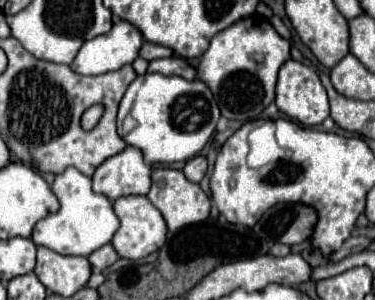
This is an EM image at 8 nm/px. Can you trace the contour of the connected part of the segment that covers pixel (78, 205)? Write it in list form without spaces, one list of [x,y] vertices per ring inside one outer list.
[[[67,167],[61,175],[55,175],[51,183],[53,193],[57,195],[61,207],[57,213],[47,215],[45,219],[37,221],[31,233],[31,241],[35,245],[47,247],[59,255],[91,255],[99,247],[111,243],[115,231],[119,229],[119,219],[111,207],[111,201],[105,195],[93,193],[91,179],[85,177],[75,167]]]

